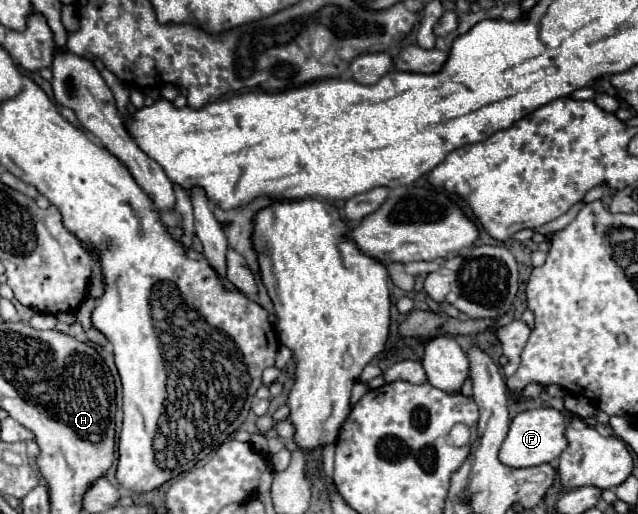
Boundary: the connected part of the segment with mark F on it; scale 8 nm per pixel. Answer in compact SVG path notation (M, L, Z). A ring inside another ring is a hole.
M531 409L519 413L511 425L509 433L499 449L499 461L507 467L515 469L525 469L525 467L535 467L541 463L551 463L561 455L561 451L567 447L567 439L563 435L567 427L567 419L555 411L555 409Z

